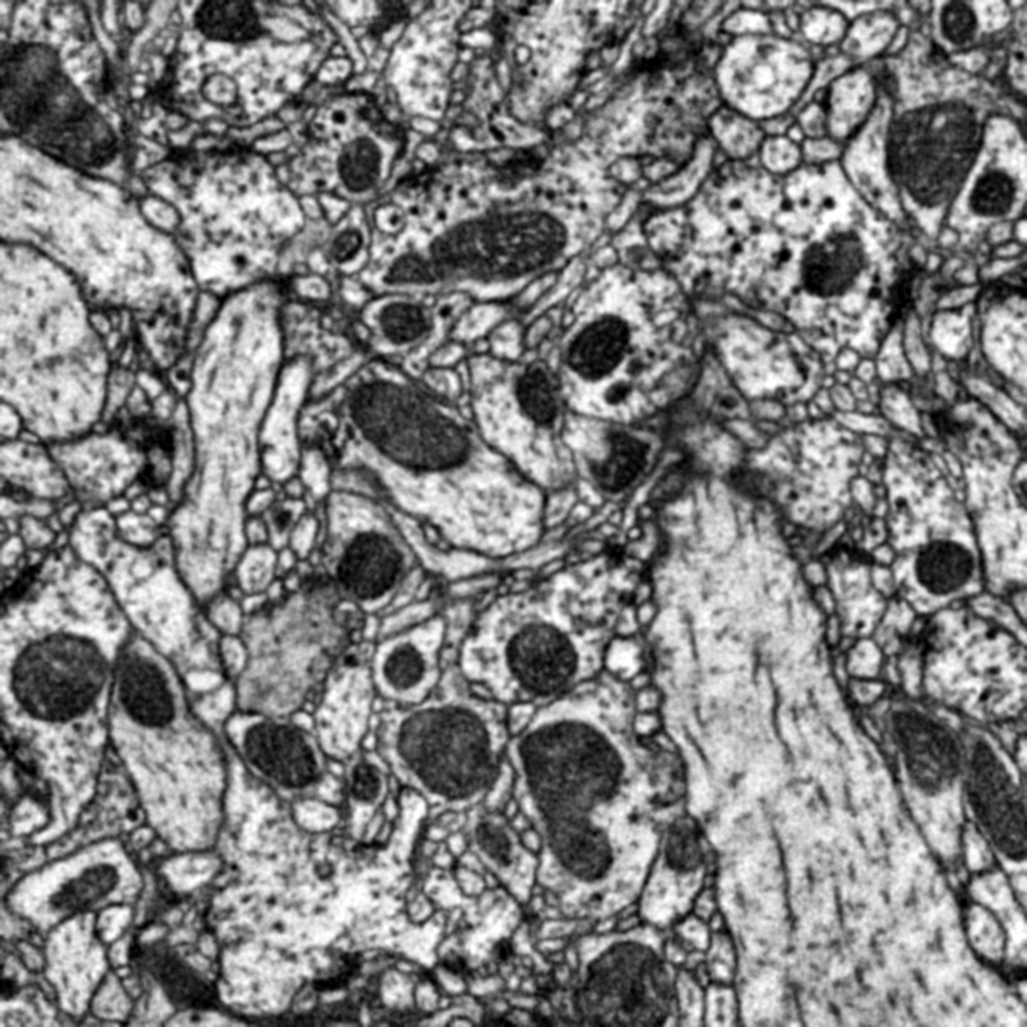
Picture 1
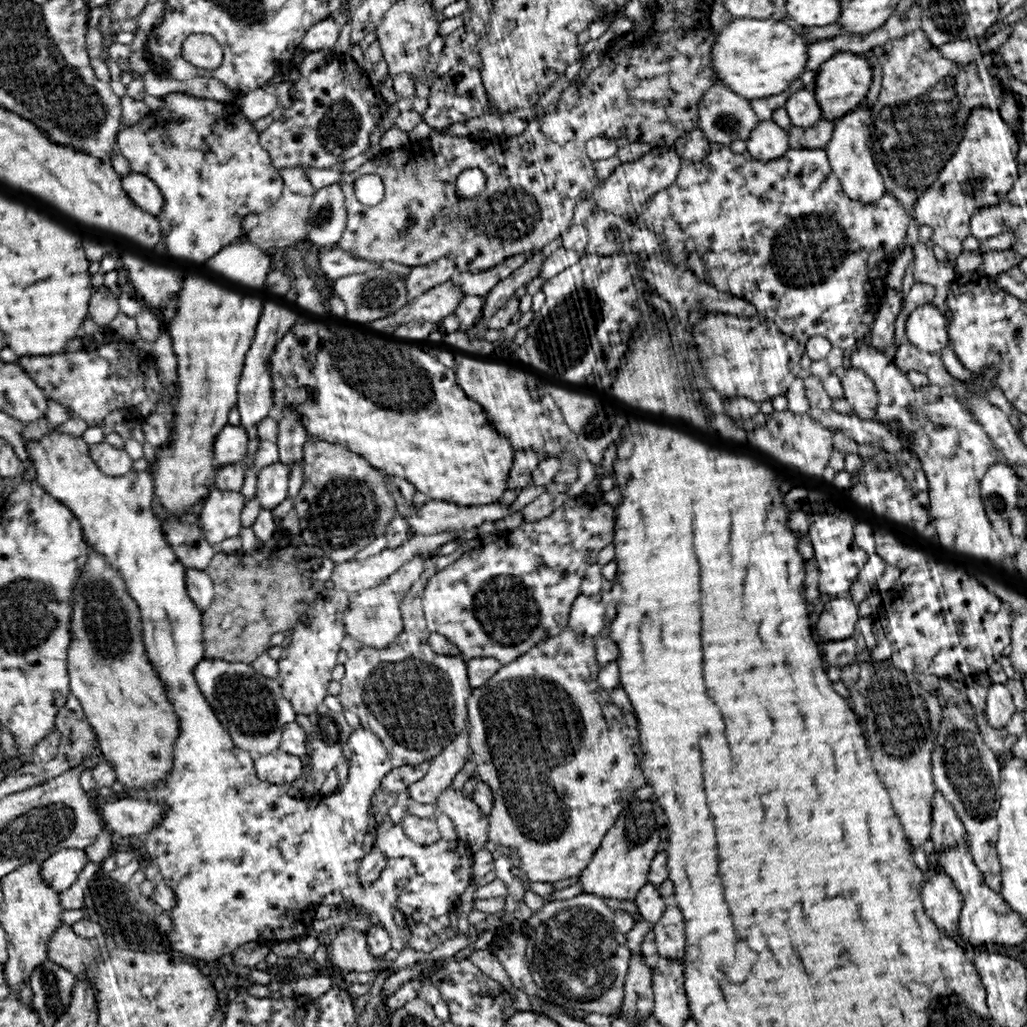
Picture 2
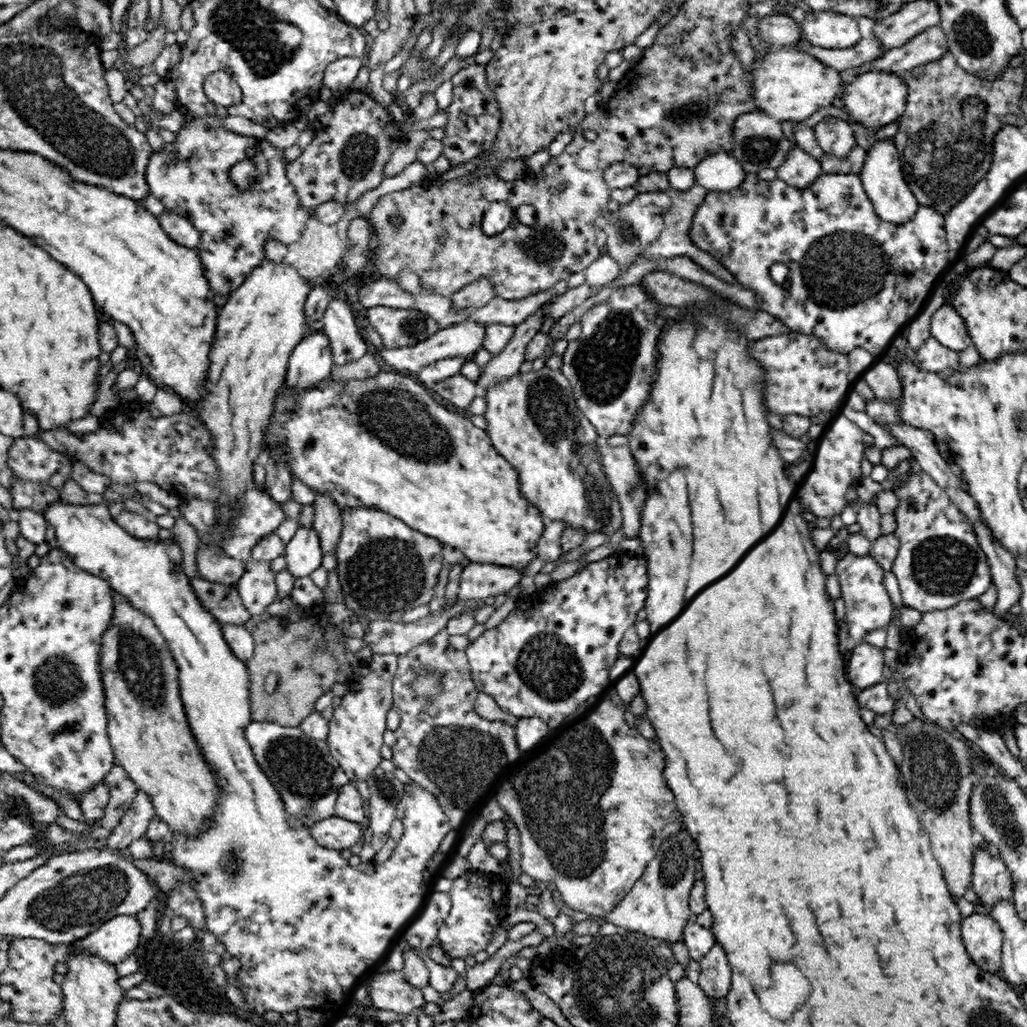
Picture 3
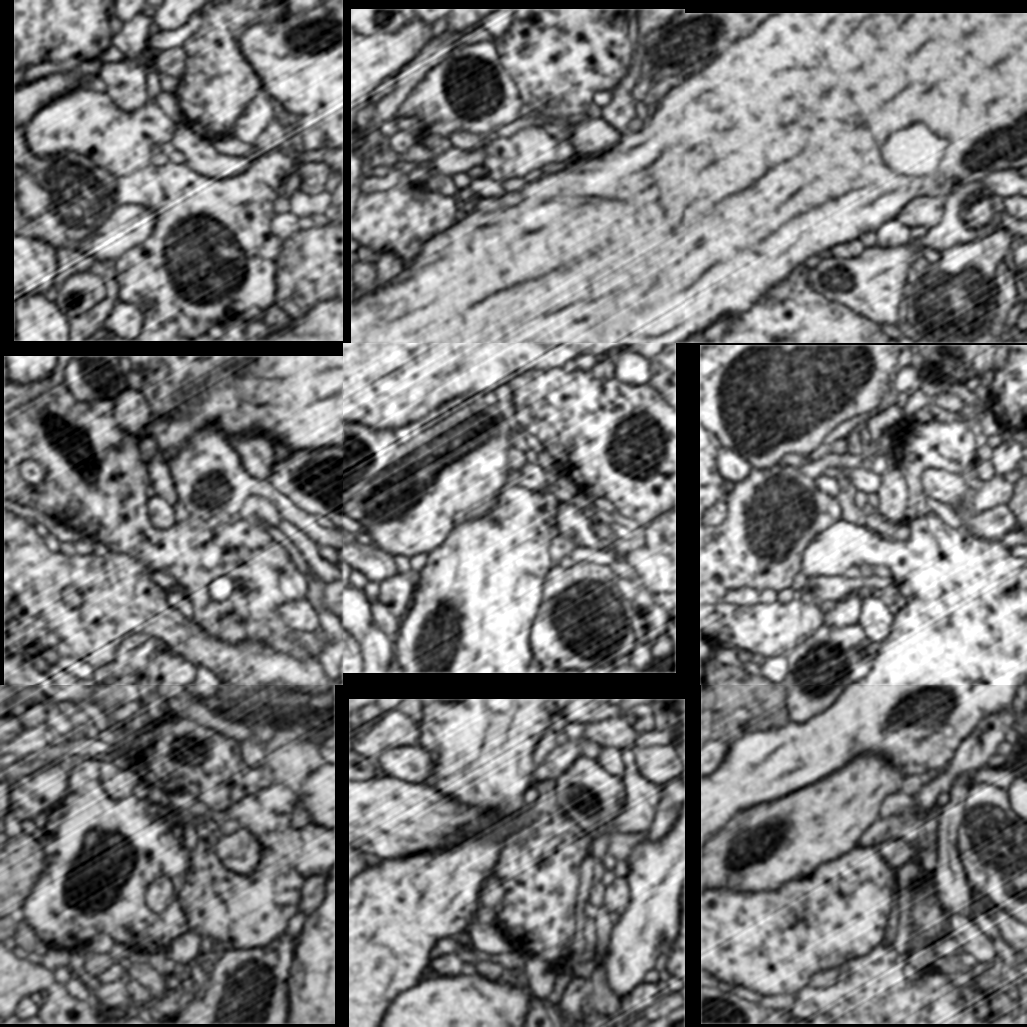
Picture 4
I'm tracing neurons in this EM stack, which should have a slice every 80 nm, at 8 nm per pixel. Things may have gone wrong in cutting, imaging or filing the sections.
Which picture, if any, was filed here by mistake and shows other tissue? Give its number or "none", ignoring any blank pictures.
none

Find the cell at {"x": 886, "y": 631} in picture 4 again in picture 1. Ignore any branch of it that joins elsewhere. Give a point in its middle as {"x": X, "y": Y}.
{"x": 314, "y": 816}

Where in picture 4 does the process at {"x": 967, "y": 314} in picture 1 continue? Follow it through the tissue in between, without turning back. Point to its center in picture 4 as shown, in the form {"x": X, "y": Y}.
{"x": 252, "y": 122}

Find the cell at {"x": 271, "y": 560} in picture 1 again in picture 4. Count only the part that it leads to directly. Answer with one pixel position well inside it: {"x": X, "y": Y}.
{"x": 659, "y": 762}

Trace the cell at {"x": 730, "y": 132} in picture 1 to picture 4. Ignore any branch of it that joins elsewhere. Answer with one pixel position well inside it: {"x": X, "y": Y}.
{"x": 95, "y": 374}

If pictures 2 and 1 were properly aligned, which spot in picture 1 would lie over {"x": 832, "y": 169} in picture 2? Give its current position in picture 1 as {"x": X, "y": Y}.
{"x": 852, "y": 183}

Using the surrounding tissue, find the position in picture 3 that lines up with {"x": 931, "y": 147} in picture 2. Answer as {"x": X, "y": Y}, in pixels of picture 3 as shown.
{"x": 962, "y": 168}

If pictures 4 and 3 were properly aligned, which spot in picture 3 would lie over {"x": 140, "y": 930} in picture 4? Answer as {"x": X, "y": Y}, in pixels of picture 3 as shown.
{"x": 193, "y": 61}

